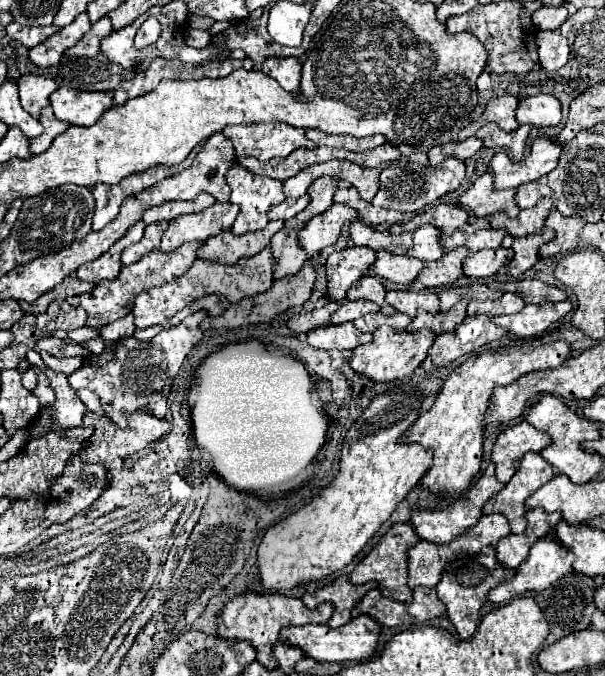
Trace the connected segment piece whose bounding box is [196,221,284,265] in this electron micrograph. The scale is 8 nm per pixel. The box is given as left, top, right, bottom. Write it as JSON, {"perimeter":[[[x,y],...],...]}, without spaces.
{"perimeter":[[[270,221],[262,231],[246,233],[242,237],[236,237],[230,231],[220,233],[202,243],[202,247],[196,253],[196,259],[236,265],[240,259],[254,257],[256,253],[260,253],[270,243],[270,237],[282,229],[282,225],[284,221]]]}

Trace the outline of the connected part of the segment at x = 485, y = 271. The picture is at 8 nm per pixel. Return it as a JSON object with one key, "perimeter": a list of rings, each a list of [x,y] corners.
{"perimeter":[[[482,249],[478,253],[468,253],[464,261],[464,275],[470,279],[496,275],[502,265],[508,263],[510,249]]]}

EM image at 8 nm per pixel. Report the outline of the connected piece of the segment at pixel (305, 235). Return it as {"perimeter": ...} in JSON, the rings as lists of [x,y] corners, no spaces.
{"perimeter":[[[334,203],[326,213],[312,217],[312,221],[304,225],[304,229],[298,233],[300,245],[306,249],[308,255],[314,255],[314,253],[334,245],[340,235],[340,229],[354,219],[358,219],[356,209]]]}

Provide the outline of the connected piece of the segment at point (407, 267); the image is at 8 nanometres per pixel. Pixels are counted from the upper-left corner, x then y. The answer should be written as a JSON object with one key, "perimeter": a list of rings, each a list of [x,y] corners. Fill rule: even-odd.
{"perimeter":[[[378,251],[376,253],[376,261],[372,265],[372,273],[380,279],[392,281],[392,283],[400,283],[400,285],[408,285],[416,279],[416,275],[424,269],[424,261],[420,259],[410,259],[406,255],[394,255],[394,253],[386,253],[386,251]]]}

